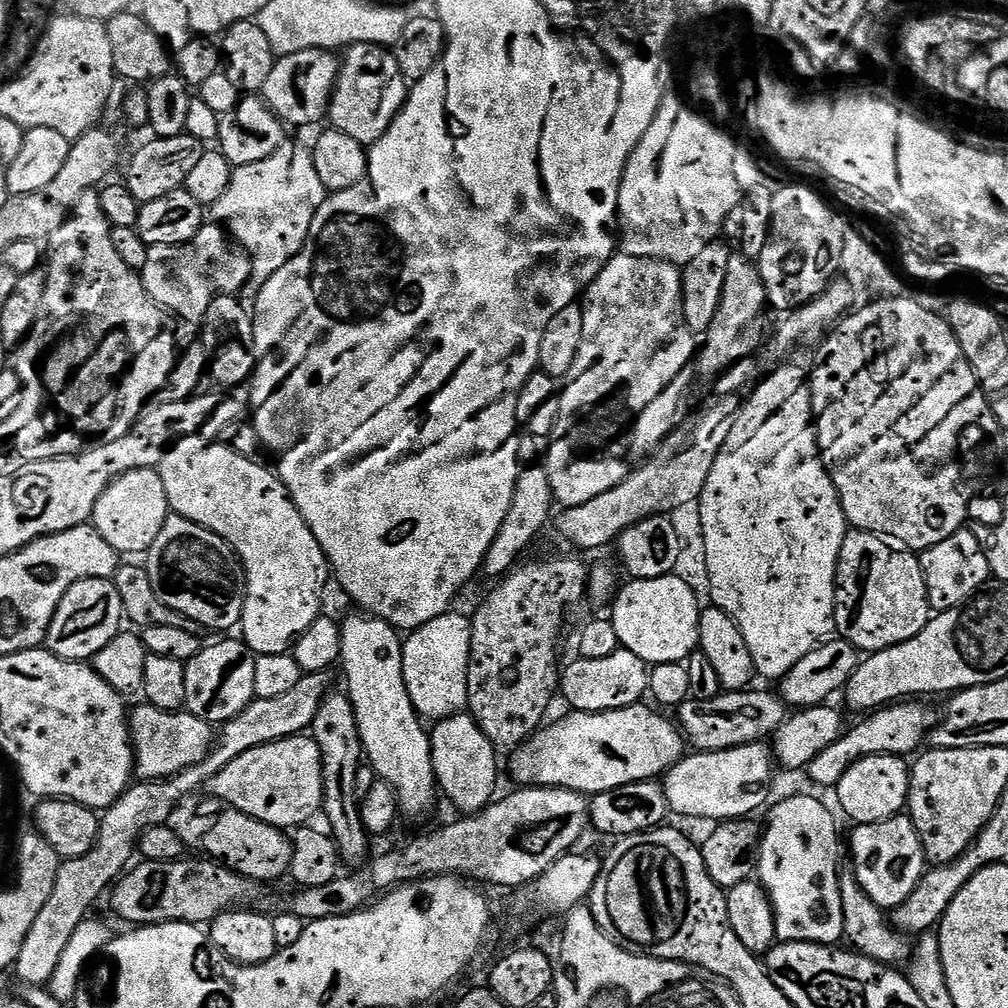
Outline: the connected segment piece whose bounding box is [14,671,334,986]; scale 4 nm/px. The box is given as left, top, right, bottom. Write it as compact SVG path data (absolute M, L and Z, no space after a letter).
M331 671L305 672L300 681L279 698L253 700L246 706L246 710L242 710L242 714L238 714L219 729L208 757L202 762L182 770L177 776L168 777L167 780L133 783L110 807L103 809L96 844L86 854L61 863L54 881L54 890L51 891L46 906L39 911L30 932L26 934L14 965L14 973L21 980L20 984L44 986L49 983L74 930L78 929L82 921L89 919L91 912L88 911L95 906L96 899L104 891L105 895L133 863L132 855L137 855L142 833L159 824L168 824L179 800L186 799L199 788L201 791L208 780L214 778L218 770L230 766L230 762L234 762L238 754L246 754L246 750L254 750L254 746L307 733L314 722L314 714L318 714L318 706L333 691L332 675Z

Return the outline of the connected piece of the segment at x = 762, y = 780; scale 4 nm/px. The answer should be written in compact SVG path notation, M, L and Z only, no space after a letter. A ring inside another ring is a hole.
M764 742L743 744L730 750L717 752L697 752L685 755L663 777L664 793L669 809L680 816L689 816L692 820L716 820L712 822L727 822L751 817L751 812L756 812L764 803L767 805L768 787L772 784L772 768L774 757L769 745Z

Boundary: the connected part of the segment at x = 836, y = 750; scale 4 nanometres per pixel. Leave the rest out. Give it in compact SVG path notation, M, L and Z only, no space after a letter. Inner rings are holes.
M897 702L889 704L871 714L865 715L857 728L849 727L844 736L834 746L826 746L814 762L810 762L806 775L820 788L835 789L836 783L846 774L846 770L854 762L867 756L899 756L907 757L907 752L915 753L925 743L926 737L934 723L934 715L920 702ZM917 747L917 748L916 748ZM916 748L916 749L915 749Z

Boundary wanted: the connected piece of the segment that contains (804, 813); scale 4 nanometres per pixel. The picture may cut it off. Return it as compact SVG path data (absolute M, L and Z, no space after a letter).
M792 796L781 804L774 804L771 805L773 808L768 816L768 825L762 828L754 872L757 877L760 875L758 883L772 904L773 918L776 920L775 939L786 944L839 945L844 934L844 915L840 877L836 868L836 820L831 810L812 796Z

